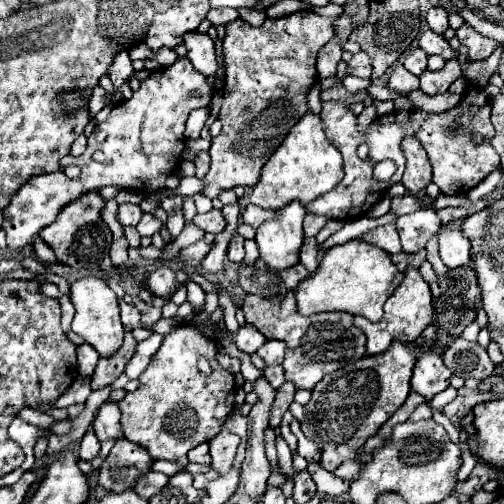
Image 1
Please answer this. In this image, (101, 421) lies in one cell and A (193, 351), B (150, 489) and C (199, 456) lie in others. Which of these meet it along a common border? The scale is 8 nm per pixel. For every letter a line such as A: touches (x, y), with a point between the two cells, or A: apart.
A: touches (120, 419)
B: apart
C: apart

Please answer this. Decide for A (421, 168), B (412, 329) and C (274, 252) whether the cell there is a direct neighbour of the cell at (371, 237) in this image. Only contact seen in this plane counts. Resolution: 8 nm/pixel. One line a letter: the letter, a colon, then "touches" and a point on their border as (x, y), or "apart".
A: apart
B: apart
C: apart

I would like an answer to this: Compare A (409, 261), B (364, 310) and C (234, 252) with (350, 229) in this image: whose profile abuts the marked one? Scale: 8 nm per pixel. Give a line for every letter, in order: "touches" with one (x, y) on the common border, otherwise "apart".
A: apart
B: touches (340, 244)
C: apart

